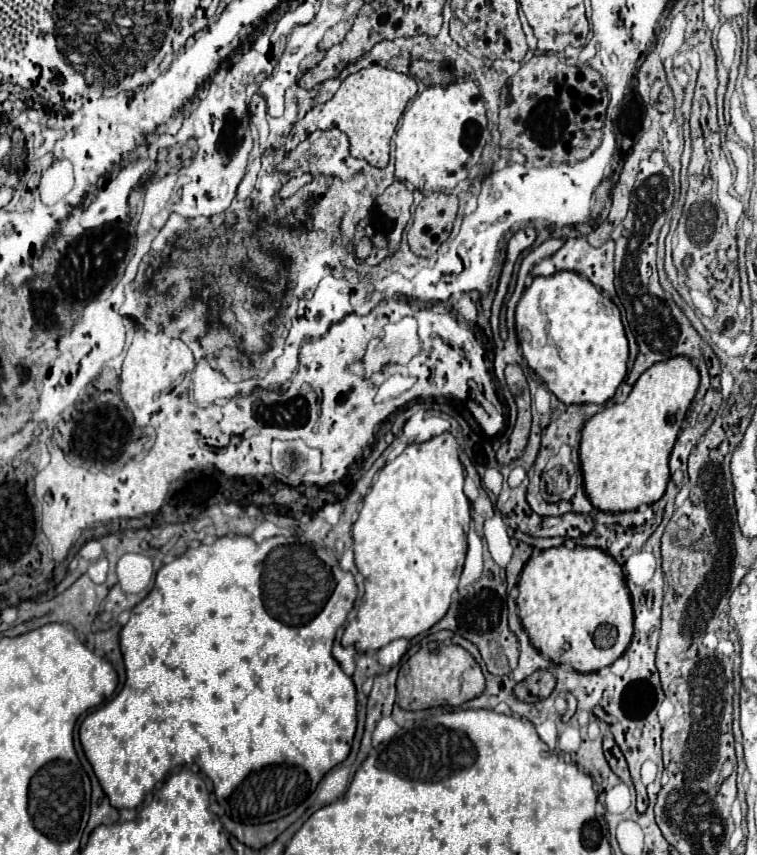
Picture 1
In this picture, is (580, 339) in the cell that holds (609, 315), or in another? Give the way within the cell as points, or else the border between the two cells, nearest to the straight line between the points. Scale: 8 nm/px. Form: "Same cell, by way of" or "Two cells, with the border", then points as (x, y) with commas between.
Same cell, by way of (594, 326)

